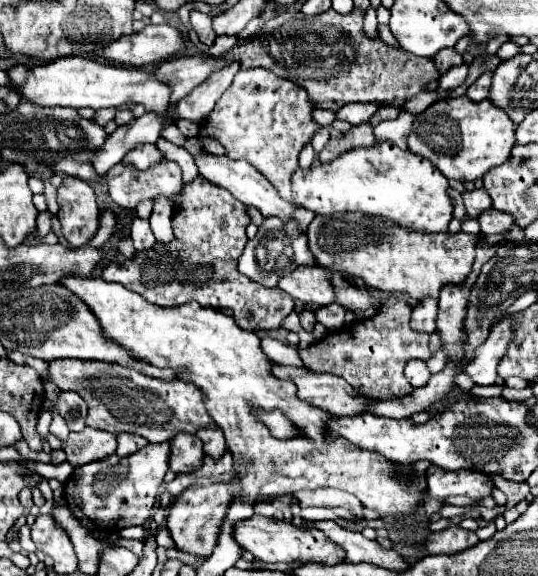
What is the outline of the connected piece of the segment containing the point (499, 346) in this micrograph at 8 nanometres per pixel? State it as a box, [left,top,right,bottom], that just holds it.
[465,316,515,386]

